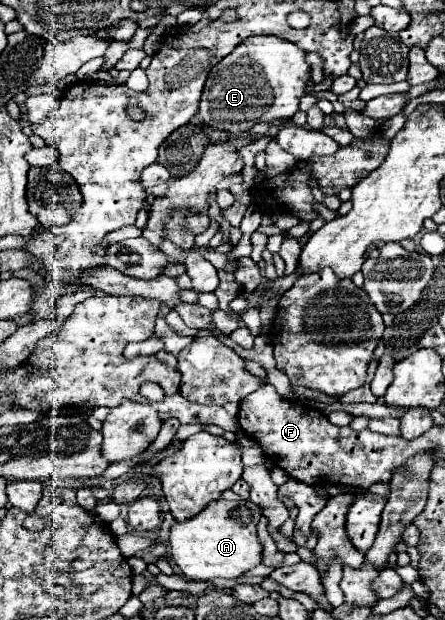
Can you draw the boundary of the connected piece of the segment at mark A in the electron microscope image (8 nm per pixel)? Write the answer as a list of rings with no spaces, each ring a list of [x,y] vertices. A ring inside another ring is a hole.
[[[218,499],[194,519],[172,525],[170,555],[182,575],[190,581],[208,581],[216,577],[236,579],[262,563],[262,545],[258,543],[258,521],[260,509],[250,499]]]

